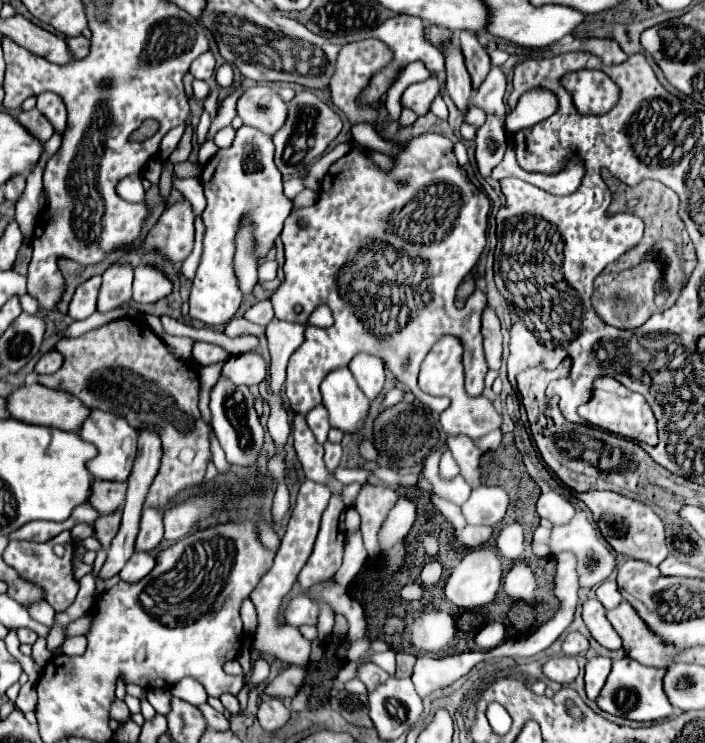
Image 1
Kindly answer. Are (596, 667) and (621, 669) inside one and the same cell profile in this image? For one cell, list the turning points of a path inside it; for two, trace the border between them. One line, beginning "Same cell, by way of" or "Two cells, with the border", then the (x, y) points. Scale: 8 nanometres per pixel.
Two cells, with the border (596, 701), (602, 688), (606, 685), (613, 661)

